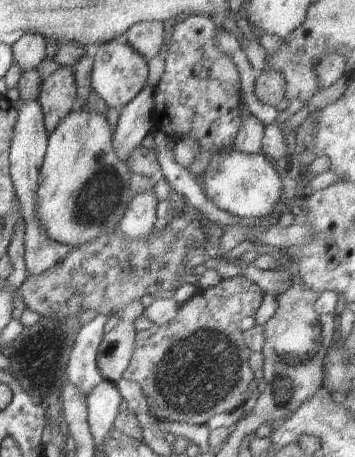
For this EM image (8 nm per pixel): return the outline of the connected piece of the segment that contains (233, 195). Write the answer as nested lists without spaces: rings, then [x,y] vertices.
[[[236,149],[218,154],[202,178],[202,191],[219,208],[241,219],[267,218],[274,213],[284,196],[282,178],[263,153],[244,155]]]

